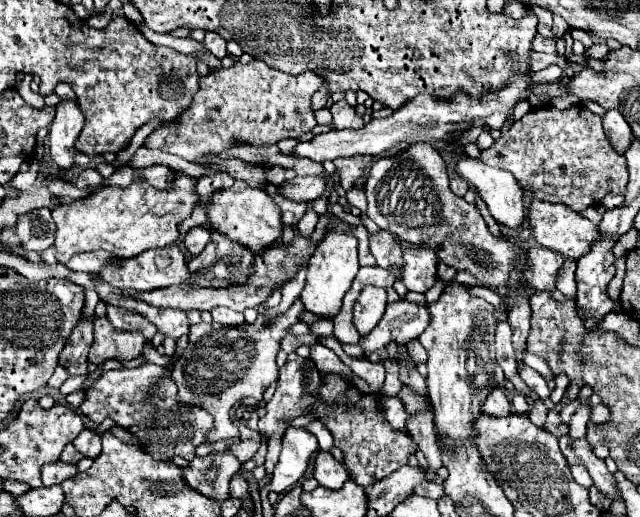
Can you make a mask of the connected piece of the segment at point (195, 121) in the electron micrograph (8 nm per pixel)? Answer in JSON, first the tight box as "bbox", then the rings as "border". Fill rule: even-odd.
{"bbox":[144,59,322,163],"border":[[[258,59],[248,65],[236,63],[230,69],[212,69],[208,75],[200,77],[200,89],[190,109],[180,117],[180,125],[160,125],[144,141],[144,147],[162,149],[188,161],[202,163],[204,153],[221,152],[229,143],[268,147],[286,137],[300,137],[316,125],[310,99],[322,83],[322,77],[312,71],[294,77],[270,69]]]}

